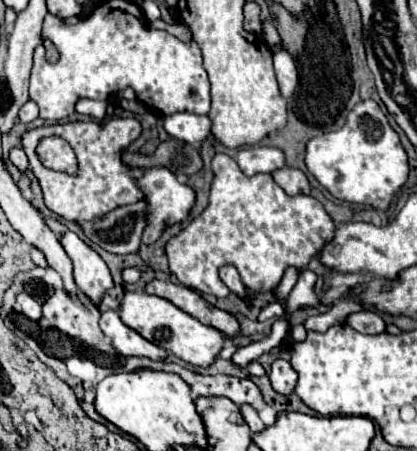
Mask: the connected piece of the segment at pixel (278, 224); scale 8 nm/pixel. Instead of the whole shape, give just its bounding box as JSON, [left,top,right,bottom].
[167,154,335,298]

